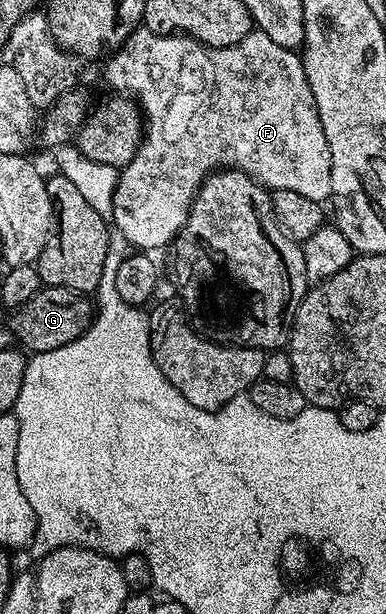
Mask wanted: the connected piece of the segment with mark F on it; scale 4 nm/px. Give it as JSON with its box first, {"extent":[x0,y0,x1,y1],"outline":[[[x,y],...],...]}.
{"extent":[106,25,332,253],"outline":[[[142,25],[139,26],[138,30],[131,33],[122,43],[122,46],[117,48],[106,61],[107,85],[115,87],[118,90],[115,92],[125,93],[137,100],[144,116],[142,144],[138,147],[138,151],[132,157],[129,165],[121,168],[114,191],[112,223],[117,234],[126,238],[131,248],[142,253],[157,252],[157,247],[169,248],[178,238],[182,226],[188,221],[190,206],[202,182],[206,180],[207,175],[213,175],[219,168],[240,170],[246,175],[250,175],[257,183],[261,183],[271,192],[280,189],[292,189],[292,193],[301,193],[303,197],[312,197],[312,201],[320,204],[325,204],[330,199],[332,153],[328,145],[328,137],[324,137],[324,125],[320,125],[320,113],[316,109],[314,94],[312,89],[308,89],[308,77],[304,77],[302,56],[297,50],[284,45],[276,45],[276,41],[272,41],[272,37],[268,37],[268,33],[257,29],[252,29],[243,39],[236,41],[236,45],[209,47],[207,43],[202,43],[199,39],[192,38],[191,35],[181,33],[157,35]]]}

